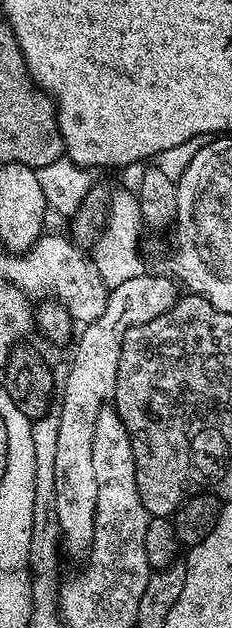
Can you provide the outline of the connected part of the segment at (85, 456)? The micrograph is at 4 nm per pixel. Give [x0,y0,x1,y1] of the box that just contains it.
[55,273,178,556]

